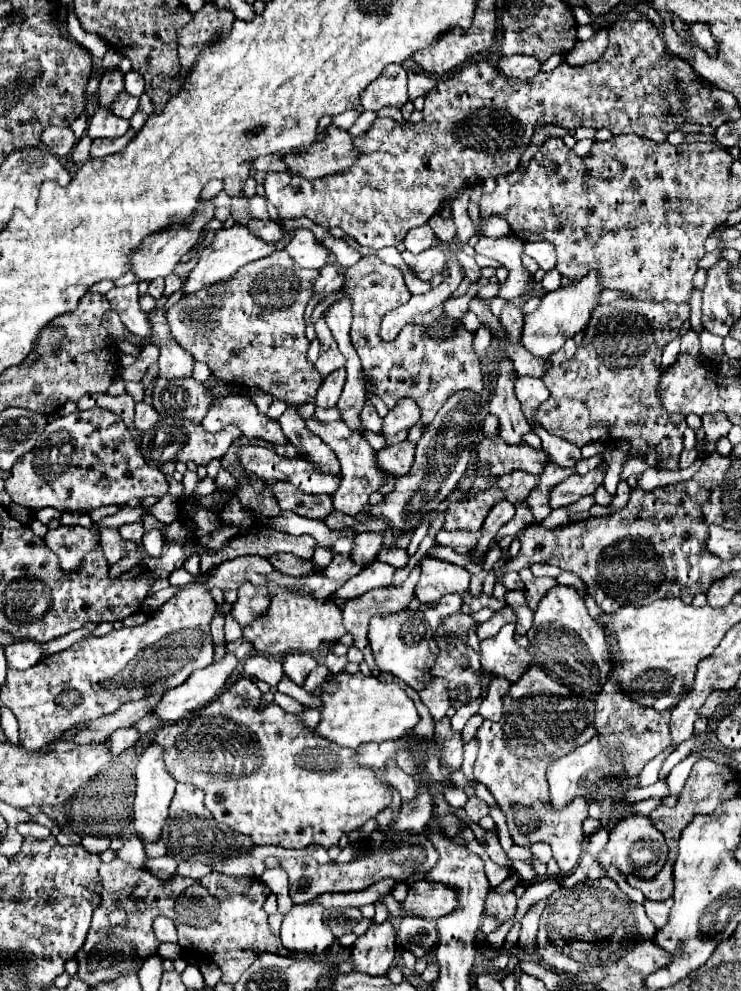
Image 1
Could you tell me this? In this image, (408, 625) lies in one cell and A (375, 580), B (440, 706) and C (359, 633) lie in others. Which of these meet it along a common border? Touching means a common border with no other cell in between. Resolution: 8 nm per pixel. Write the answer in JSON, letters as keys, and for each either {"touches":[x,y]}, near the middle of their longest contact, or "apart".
{"A":"apart","B":{"touches":[425,683]},"C":{"touches":[371,647]}}

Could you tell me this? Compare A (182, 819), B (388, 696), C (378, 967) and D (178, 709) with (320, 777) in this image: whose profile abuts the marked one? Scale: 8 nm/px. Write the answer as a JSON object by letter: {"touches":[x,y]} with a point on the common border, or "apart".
{"A":{"touches":[234,830]},"B":{"touches":[329,739]},"C":"apart","D":{"touches":[177,721]}}

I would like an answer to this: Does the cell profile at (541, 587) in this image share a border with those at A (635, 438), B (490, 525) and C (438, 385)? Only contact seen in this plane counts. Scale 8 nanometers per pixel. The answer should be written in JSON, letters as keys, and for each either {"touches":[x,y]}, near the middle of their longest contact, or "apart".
{"A":"apart","B":"apart","C":"apart"}

